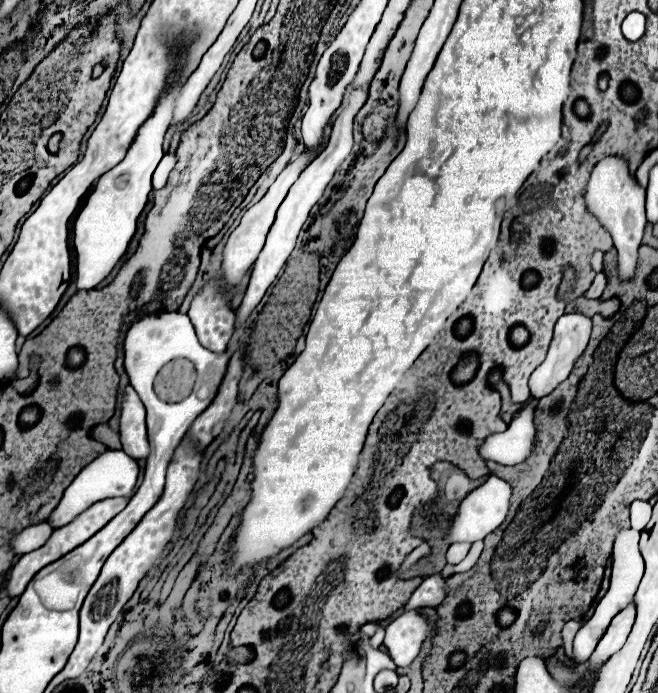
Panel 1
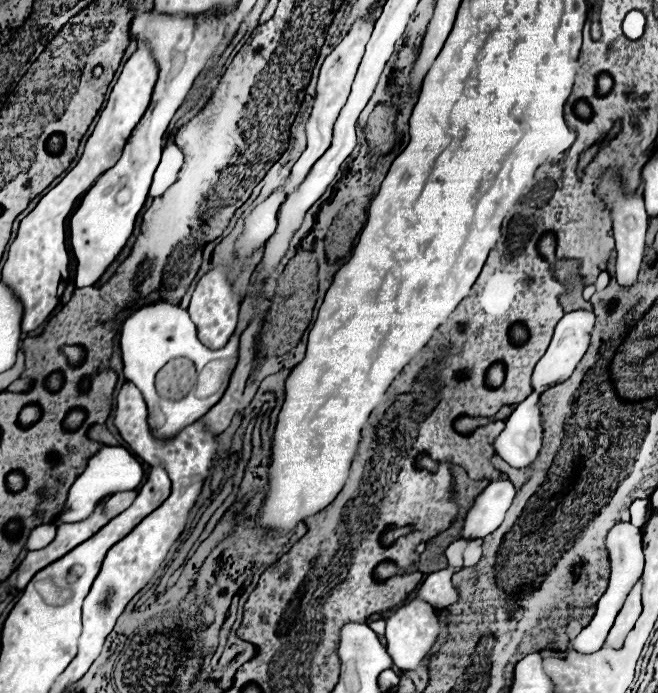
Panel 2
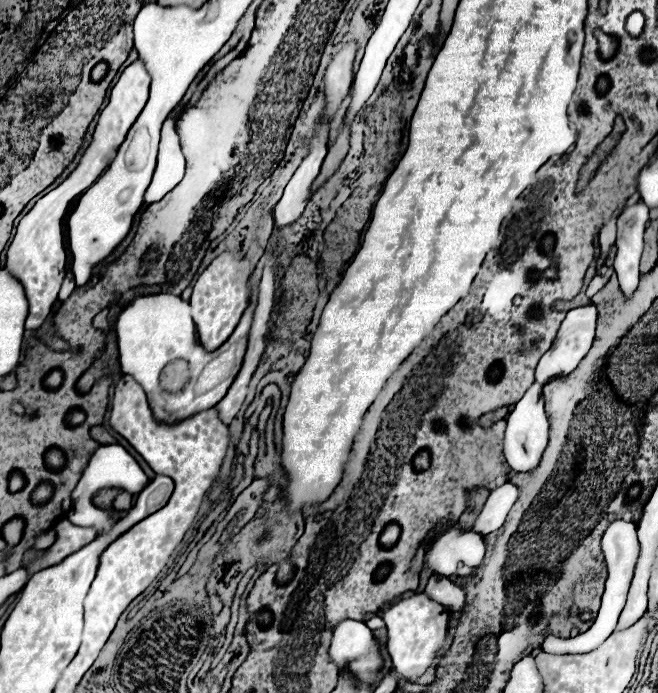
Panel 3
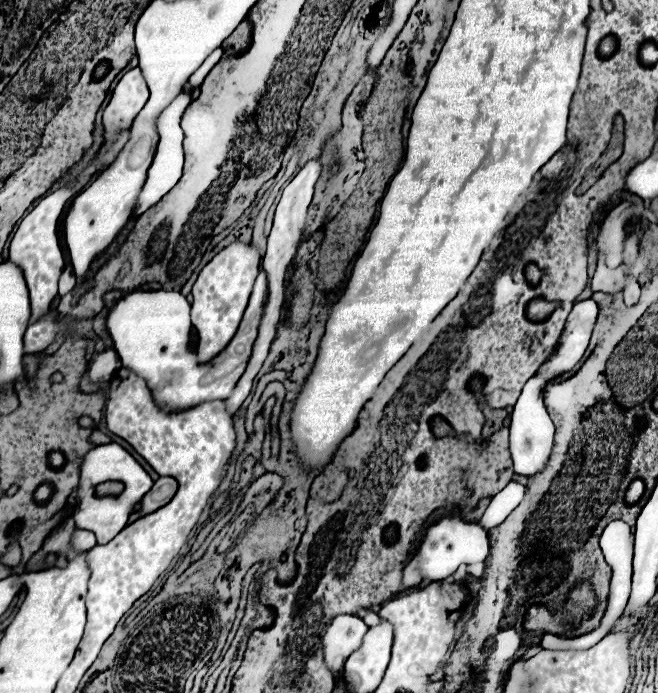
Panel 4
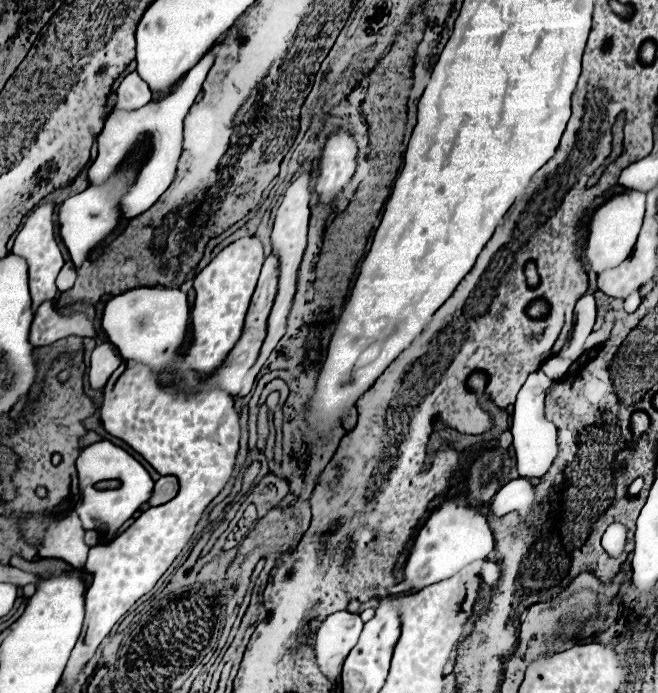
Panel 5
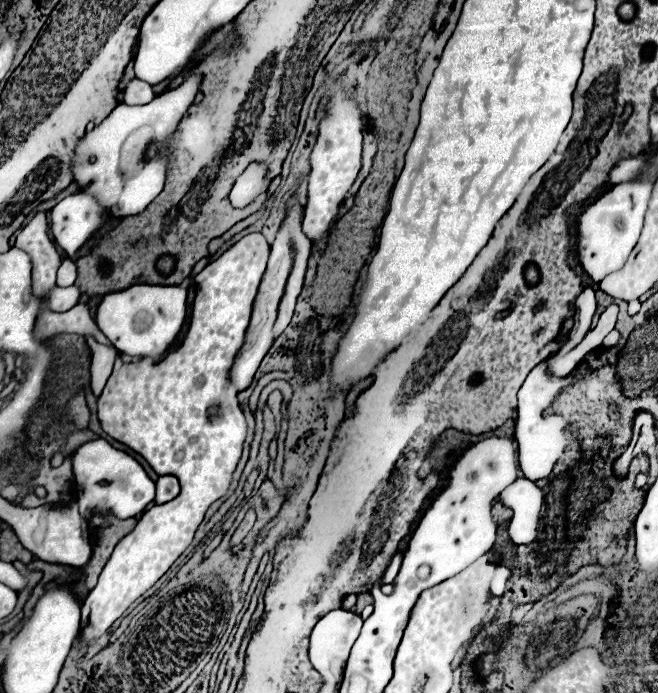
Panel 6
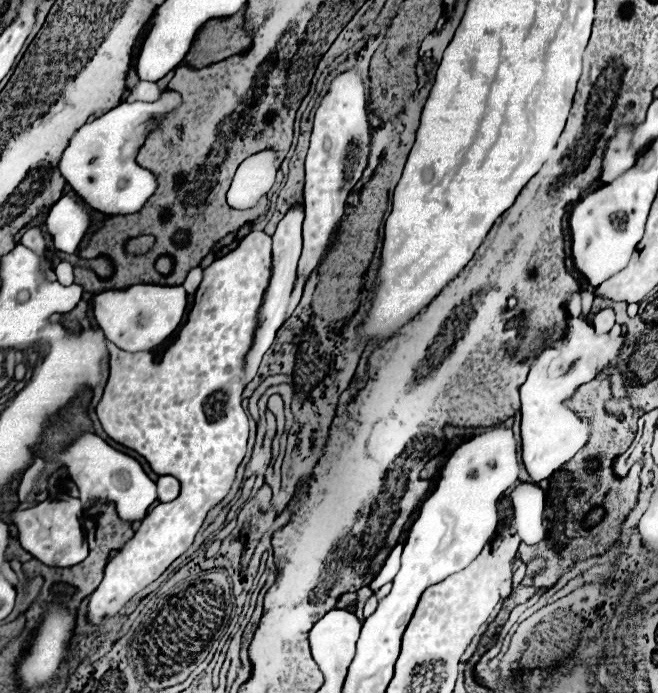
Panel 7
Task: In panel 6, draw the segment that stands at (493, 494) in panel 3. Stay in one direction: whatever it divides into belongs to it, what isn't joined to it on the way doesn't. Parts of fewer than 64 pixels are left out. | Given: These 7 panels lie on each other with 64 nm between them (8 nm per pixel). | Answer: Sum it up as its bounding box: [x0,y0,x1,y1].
[498,478,542,524]

